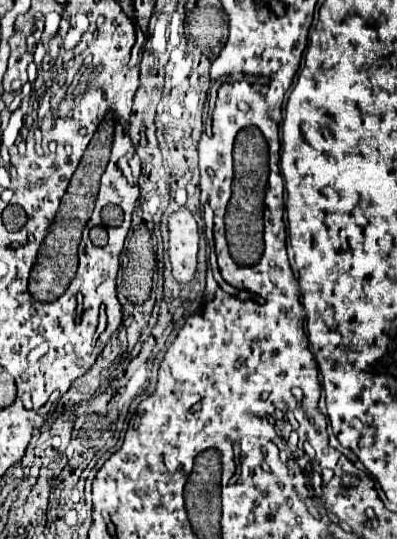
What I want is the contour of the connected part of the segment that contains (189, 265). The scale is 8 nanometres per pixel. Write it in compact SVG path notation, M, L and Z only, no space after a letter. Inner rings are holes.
M179 210L169 216L169 260L173 276L179 284L189 284L197 270L199 230L189 210Z

